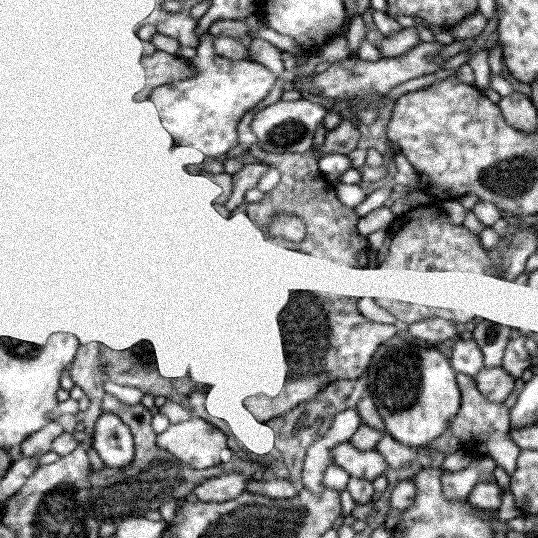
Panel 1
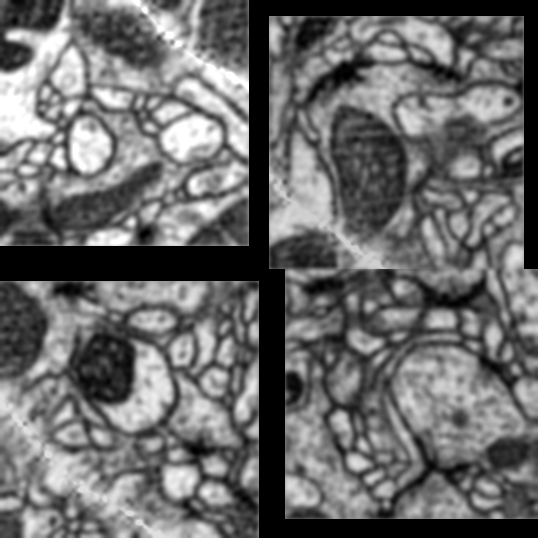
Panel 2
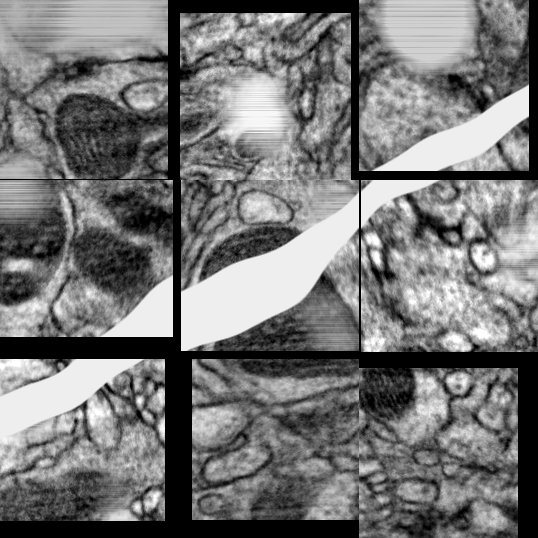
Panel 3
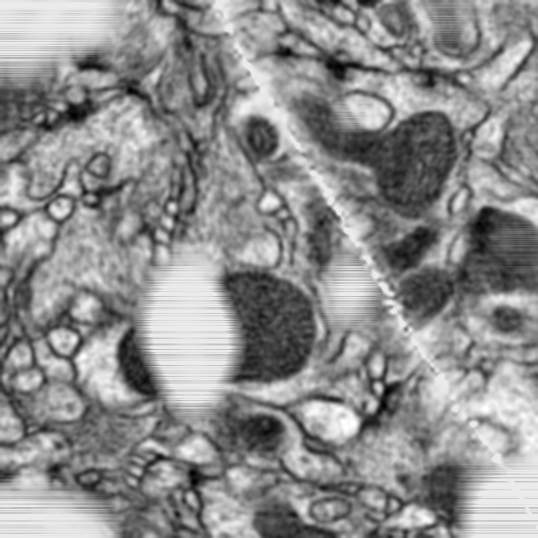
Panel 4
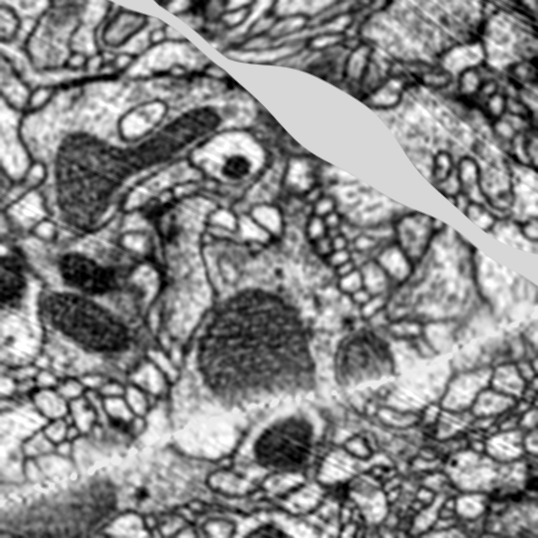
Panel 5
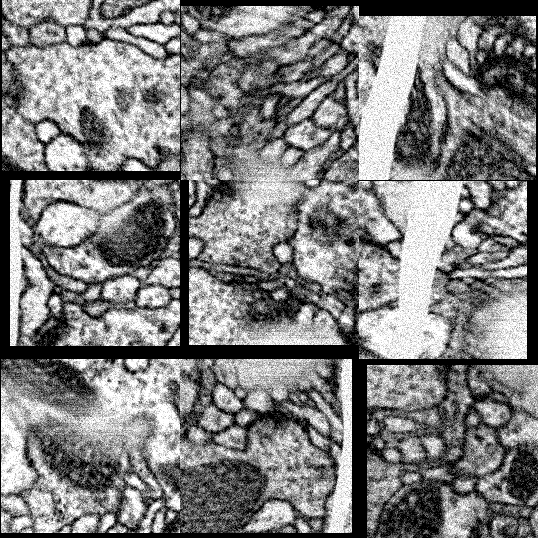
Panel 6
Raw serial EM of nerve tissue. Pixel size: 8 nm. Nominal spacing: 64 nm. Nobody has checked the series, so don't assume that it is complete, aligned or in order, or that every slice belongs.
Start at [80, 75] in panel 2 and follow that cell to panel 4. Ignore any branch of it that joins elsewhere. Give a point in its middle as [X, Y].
[460, 342]

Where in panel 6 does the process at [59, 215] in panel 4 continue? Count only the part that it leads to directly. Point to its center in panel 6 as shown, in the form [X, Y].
[495, 415]

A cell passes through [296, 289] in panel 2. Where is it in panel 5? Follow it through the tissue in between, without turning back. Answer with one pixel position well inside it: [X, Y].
[273, 346]

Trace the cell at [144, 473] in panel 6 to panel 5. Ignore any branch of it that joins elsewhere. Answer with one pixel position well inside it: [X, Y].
[146, 276]

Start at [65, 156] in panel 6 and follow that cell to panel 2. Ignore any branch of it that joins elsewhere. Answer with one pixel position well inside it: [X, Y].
[2, 16]

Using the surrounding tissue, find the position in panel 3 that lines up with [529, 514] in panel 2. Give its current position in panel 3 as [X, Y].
[525, 294]

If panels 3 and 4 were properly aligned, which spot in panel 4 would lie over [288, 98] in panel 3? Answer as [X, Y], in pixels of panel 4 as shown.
[219, 78]

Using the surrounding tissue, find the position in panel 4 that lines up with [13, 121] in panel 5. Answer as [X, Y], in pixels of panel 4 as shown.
[495, 101]

